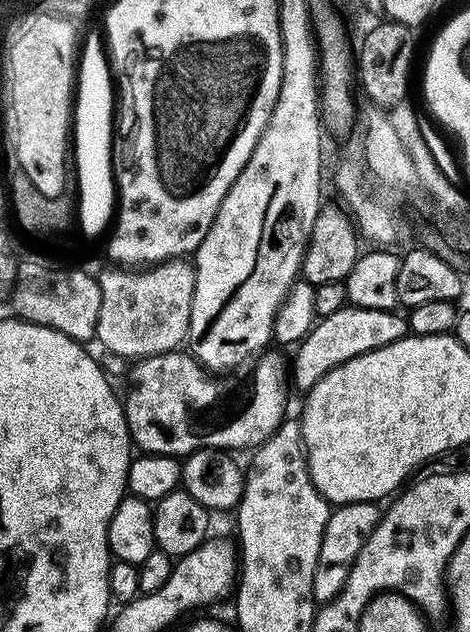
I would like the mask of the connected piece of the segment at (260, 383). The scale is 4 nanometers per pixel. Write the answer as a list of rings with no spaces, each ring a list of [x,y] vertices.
[[[187,351],[136,360],[131,369],[131,390],[127,397],[125,393],[132,442],[138,448],[140,445],[143,453],[180,459],[199,449],[235,451],[231,449],[250,450],[262,445],[288,416],[289,365],[286,360],[283,362],[281,354],[271,352],[264,352],[250,366],[251,378],[236,393],[227,393],[219,382],[222,380],[204,369]]]

